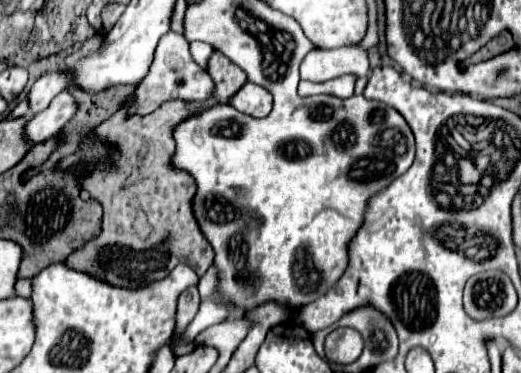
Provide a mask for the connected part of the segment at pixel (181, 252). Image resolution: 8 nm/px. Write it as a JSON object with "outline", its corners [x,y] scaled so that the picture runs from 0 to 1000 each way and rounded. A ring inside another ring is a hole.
{"outline":[[[422,139],[407,145],[399,172],[399,198],[411,214],[415,241],[411,241],[411,257],[395,273],[319,273],[311,290],[303,290],[299,300],[284,311],[253,311],[253,316],[242,316],[242,306],[223,300],[203,327],[180,343],[177,365],[207,386],[207,413],[196,424],[196,434],[180,434],[180,445],[173,445],[177,456],[157,483],[157,509],[173,531],[196,547],[200,558],[196,617],[184,638],[177,638],[177,649],[165,649],[157,665],[142,670],[123,697],[127,713],[150,729],[177,735],[177,745],[188,745],[211,767],[242,767],[250,777],[261,777],[288,756],[319,745],[342,702],[357,702],[380,740],[395,735],[395,724],[407,713],[407,692],[411,692],[407,660],[395,649],[395,638],[388,633],[369,579],[365,542],[369,542],[369,525],[376,520],[372,509],[376,493],[365,466],[349,456],[334,456],[326,445],[326,413],[334,413],[334,397],[338,397],[338,381],[330,370],[330,343],[345,332],[349,322],[357,322],[361,311],[369,311],[372,300],[380,300],[388,284],[399,290],[407,279],[438,279],[441,257],[453,252],[453,241],[472,225],[472,198]]]}

